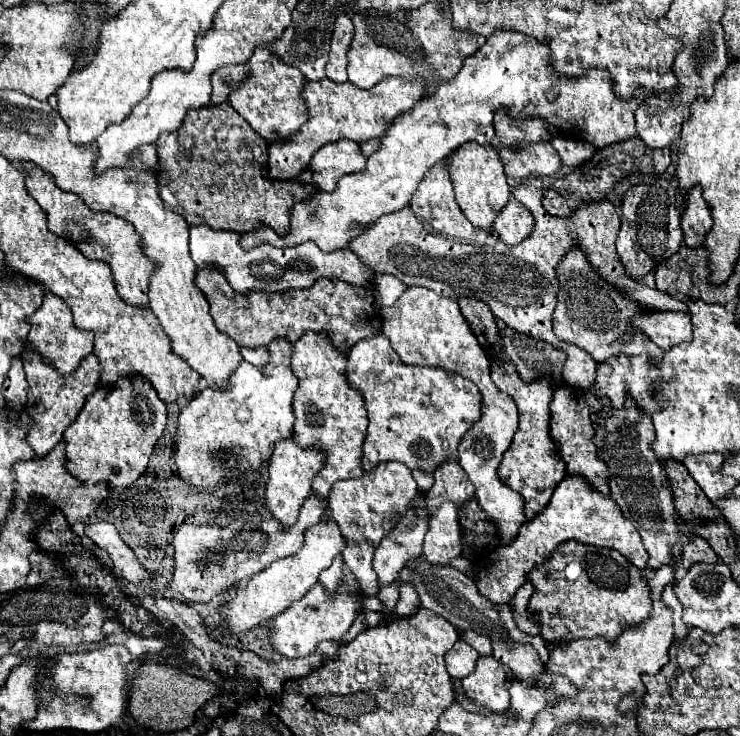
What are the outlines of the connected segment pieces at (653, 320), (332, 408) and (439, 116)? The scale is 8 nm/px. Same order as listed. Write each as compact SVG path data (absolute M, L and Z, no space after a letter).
M653 311L649 315L633 317L631 331L627 331L619 343L631 343L635 333L643 333L661 349L671 349L683 341L691 341L691 321L685 311Z
M305 333L291 347L291 369L299 379L293 397L293 441L303 449L319 449L325 453L325 465L315 475L313 495L327 501L335 481L361 477L361 447L367 431L367 411L359 391L351 389L345 377L347 355L339 353L323 333Z
M495 31L473 57L463 61L453 81L439 85L433 95L421 99L411 111L395 117L381 137L381 147L367 159L363 171L341 177L331 193L315 189L309 201L293 205L291 231L287 235L277 235L269 225L261 225L259 229L243 233L239 245L251 251L261 243L293 247L313 241L325 253L343 249L351 237L357 237L381 215L407 207L419 181L435 161L469 141L487 145L495 135L493 115L497 109L507 109L511 119L539 117L603 149L637 135L633 113L645 97L643 89L639 89L631 101L617 99L611 77L603 69L589 69L579 79L563 77L551 69L549 49L545 45L523 33Z

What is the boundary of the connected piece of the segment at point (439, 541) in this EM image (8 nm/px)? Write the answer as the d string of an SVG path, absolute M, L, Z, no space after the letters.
M443 503L431 517L429 521L429 531L425 535L423 541L423 557L429 563L437 563L437 565L449 565L451 559L461 555L461 525L457 523L457 507L455 503Z

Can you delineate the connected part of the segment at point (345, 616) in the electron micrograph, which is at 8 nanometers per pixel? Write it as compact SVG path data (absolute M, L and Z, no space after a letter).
M343 565L343 573L345 573L343 587L333 597L329 597L327 591L317 583L299 601L293 601L289 609L285 609L281 615L273 617L267 623L267 641L281 657L297 659L297 657L313 655L321 641L325 641L325 639L337 641L353 625L355 617L361 613L361 605L359 605L361 595L359 595L357 581L347 565Z

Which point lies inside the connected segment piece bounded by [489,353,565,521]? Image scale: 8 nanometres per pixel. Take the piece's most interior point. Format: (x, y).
(532, 466)

